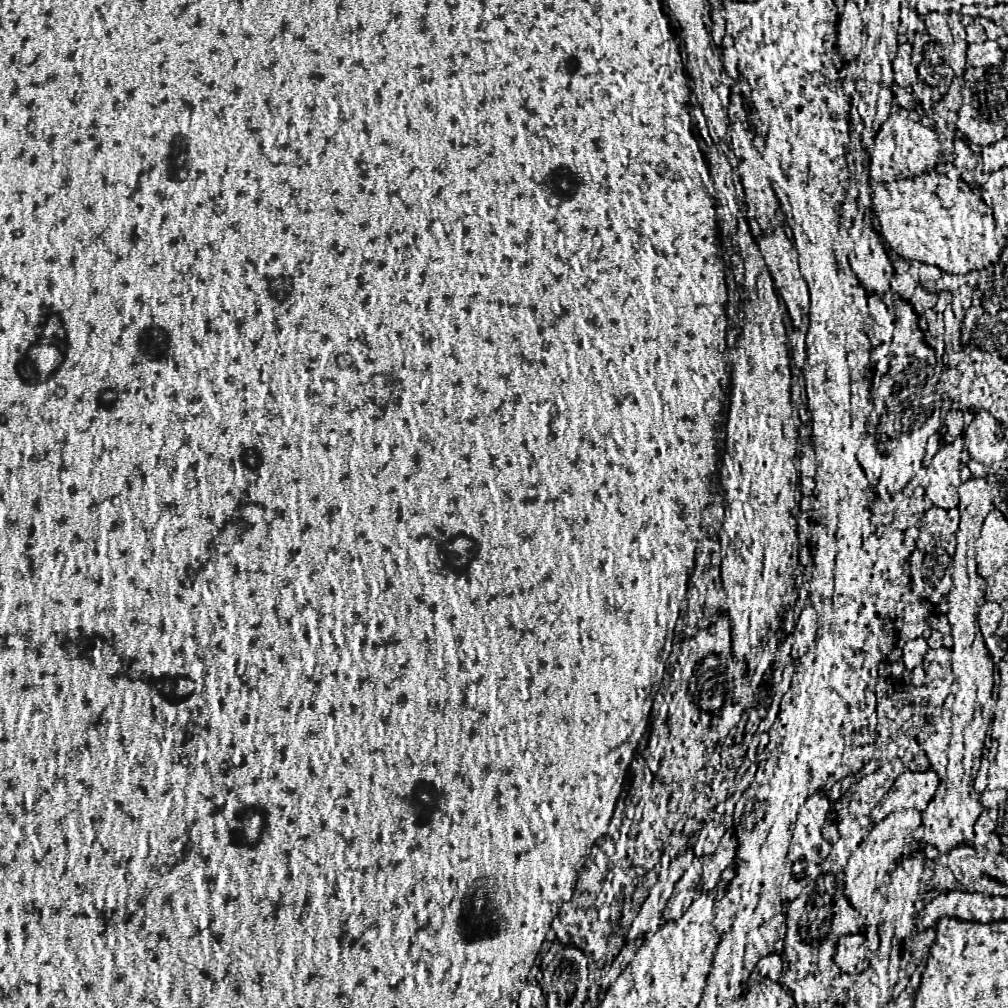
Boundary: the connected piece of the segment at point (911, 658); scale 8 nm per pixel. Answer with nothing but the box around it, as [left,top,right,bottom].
[904,636,928,670]

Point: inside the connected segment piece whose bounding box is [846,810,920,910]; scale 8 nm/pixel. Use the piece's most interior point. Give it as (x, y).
(869, 867)

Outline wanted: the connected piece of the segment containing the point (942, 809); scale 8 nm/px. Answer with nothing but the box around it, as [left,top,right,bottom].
[922,476,994,852]

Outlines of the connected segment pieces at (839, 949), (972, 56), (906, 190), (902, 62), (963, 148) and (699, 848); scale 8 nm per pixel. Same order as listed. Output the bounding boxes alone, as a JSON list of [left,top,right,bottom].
[[834,934,866,976],[968,38,1002,66],[872,172,1004,274],[894,41,916,86],[952,138,978,172],[694,818,724,858]]

